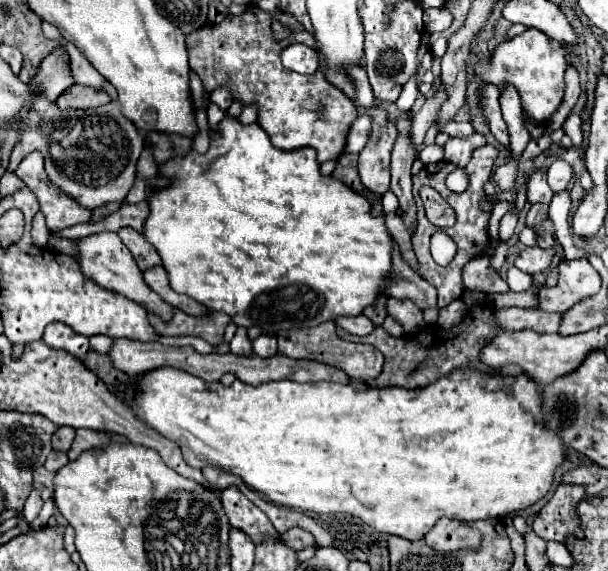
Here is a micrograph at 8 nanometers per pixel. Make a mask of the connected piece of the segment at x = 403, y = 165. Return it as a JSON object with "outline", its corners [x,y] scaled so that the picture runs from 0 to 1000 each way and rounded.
{"outline":[[[663,196],[653,207],[653,249],[646,256],[646,270],[643,270],[643,333],[650,336],[653,350],[656,350],[656,364],[666,371],[663,375],[663,389],[673,399],[679,389],[686,389],[686,368],[683,368],[683,354],[679,354],[679,340],[676,340],[676,291],[683,284],[683,252],[676,249],[676,214],[679,214],[679,200]]]}

